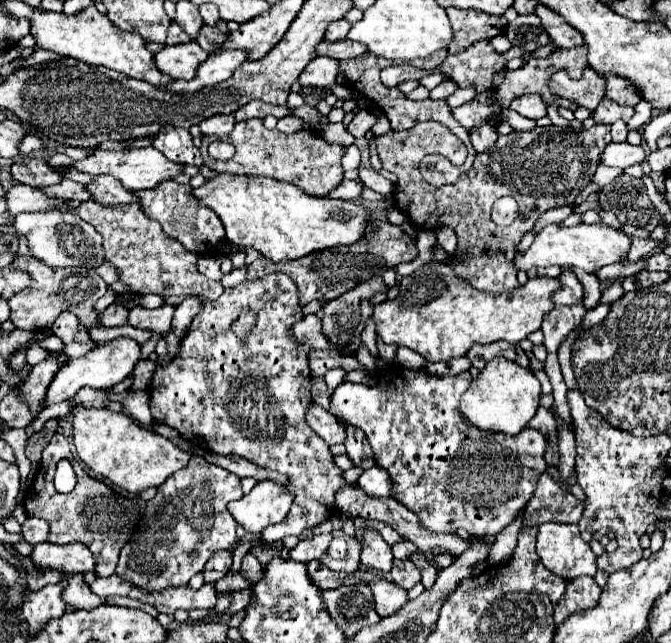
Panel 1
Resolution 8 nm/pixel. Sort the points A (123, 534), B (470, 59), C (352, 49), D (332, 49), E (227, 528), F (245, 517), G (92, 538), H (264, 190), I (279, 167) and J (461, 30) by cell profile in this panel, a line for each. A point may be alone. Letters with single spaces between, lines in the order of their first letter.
A G
B
C D
E
F
H
I
J

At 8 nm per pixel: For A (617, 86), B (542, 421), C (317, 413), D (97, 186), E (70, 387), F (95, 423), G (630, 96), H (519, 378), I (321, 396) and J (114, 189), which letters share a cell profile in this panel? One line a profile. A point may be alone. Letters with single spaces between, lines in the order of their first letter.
A G
B
C
D J
E
F
H
I

